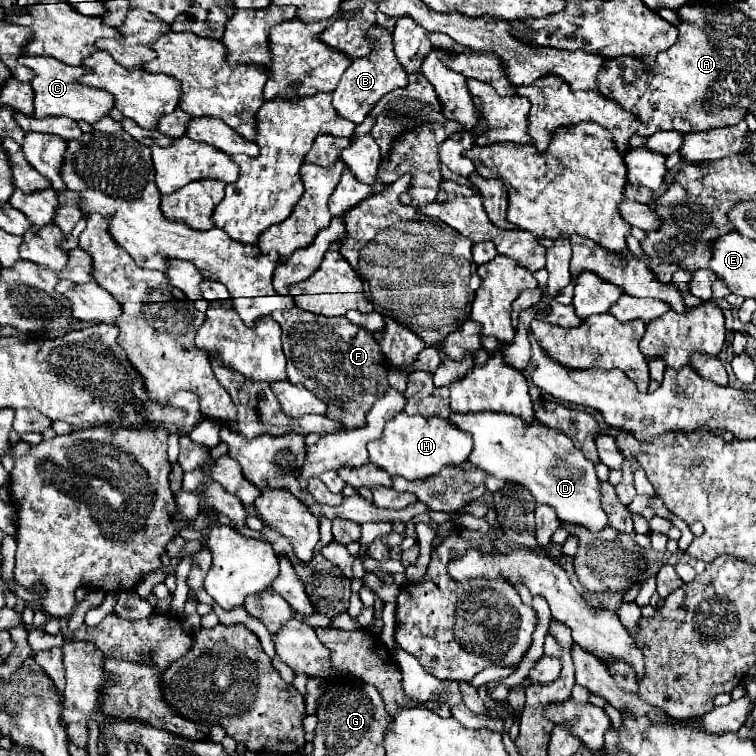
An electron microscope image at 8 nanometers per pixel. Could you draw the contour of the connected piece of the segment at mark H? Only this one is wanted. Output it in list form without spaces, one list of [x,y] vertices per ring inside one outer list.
[[[399,412],[393,420],[387,422],[383,436],[367,444],[367,450],[369,450],[369,460],[375,466],[383,468],[391,476],[399,474],[415,482],[415,480],[425,480],[429,476],[435,476],[447,466],[467,462],[473,450],[473,438],[471,434],[459,430],[449,420],[425,420],[419,414],[409,416],[405,412]]]

